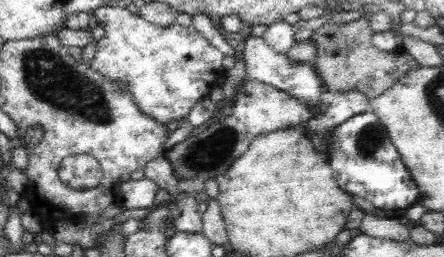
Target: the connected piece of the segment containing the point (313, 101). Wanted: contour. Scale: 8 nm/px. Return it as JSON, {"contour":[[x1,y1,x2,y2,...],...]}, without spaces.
{"contour":[[249,35,244,40,244,65,246,66,246,77,251,80,258,80,267,83,268,86,279,88,280,91,291,93,296,100,313,107,315,111,313,117,322,115,328,110,328,101,322,101,322,95,326,93,320,78,310,70,310,66,305,63,293,63,288,59,288,55,277,55,264,42,263,37,252,37]]}

